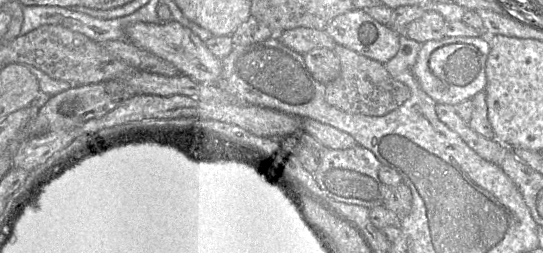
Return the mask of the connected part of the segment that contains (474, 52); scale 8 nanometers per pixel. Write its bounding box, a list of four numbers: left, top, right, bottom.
[414,36,491,106]

